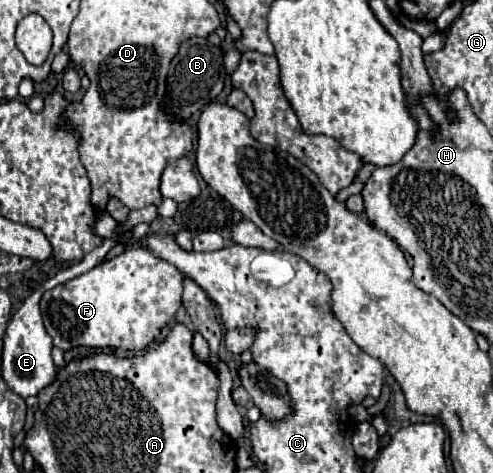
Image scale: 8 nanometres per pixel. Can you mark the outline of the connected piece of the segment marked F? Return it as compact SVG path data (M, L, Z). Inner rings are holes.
M130 245L122 255L46 291L40 299L42 321L54 345L64 351L78 345L142 351L182 305L182 279L174 265L154 257L144 245Z

